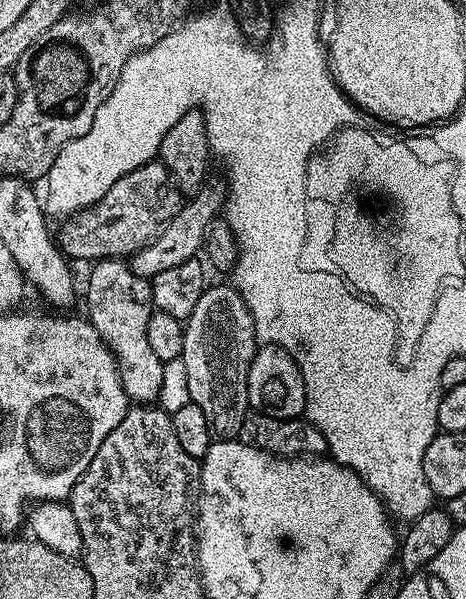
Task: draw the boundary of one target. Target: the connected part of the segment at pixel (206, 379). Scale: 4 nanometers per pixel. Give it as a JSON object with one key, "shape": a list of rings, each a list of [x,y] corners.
{"shape":[[[210,283],[184,325],[180,359],[187,374],[190,401],[203,410],[214,437],[236,437],[251,412],[247,374],[259,347],[251,310],[247,310],[247,302],[243,302],[232,283]]]}

